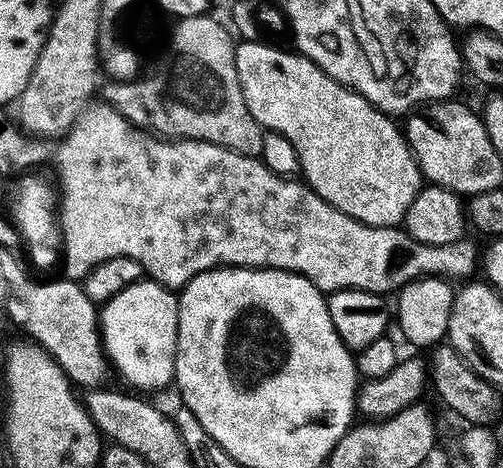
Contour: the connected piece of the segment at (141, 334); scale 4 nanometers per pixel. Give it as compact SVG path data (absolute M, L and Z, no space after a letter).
M140 280L127 286L102 307L99 326L106 357L108 361L110 358L120 376L131 386L129 387L130 389L148 394L147 392L161 390L174 383L176 377L179 310L180 299L178 295L152 280Z

